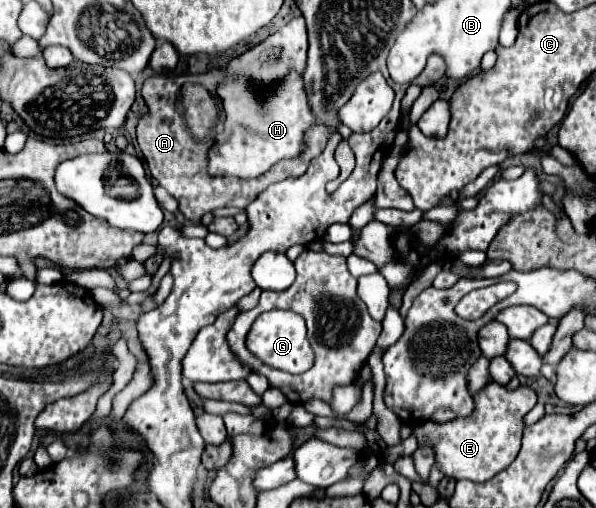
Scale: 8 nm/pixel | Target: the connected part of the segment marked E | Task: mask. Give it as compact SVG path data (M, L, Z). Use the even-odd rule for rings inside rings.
M496 382L486 384L480 392L474 394L476 412L468 416L468 420L452 420L444 424L436 424L432 420L414 428L418 436L418 444L432 444L436 448L436 466L450 478L460 480L468 478L472 482L490 480L500 470L508 468L508 464L518 456L524 416L538 402L536 392L528 386L518 386L516 390L508 390Z

